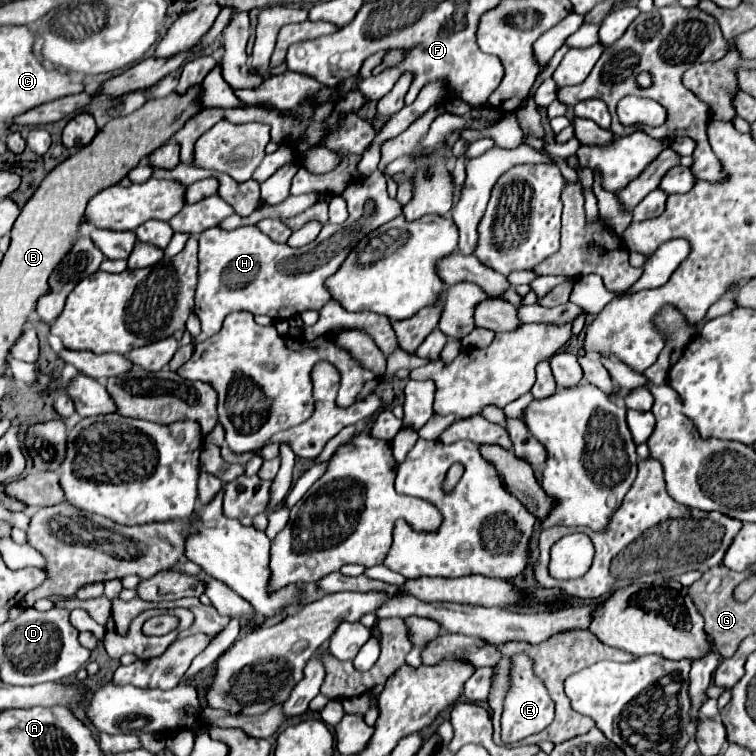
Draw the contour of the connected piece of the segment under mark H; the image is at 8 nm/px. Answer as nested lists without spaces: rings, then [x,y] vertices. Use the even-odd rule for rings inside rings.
[[[380,170],[350,184],[344,192],[344,200],[348,202],[348,220],[342,224],[326,224],[316,240],[302,248],[278,244],[262,234],[258,226],[240,226],[234,230],[210,228],[202,232],[194,308],[194,313],[202,322],[202,332],[194,338],[194,344],[214,336],[230,312],[246,310],[254,316],[266,314],[272,320],[288,320],[304,310],[320,310],[330,300],[324,280],[340,268],[348,252],[368,232],[402,214],[400,202],[388,196],[386,176]]]

